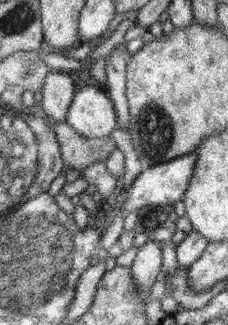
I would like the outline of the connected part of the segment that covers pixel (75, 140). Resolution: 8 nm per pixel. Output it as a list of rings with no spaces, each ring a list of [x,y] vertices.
[[[55,123],[52,126],[60,144],[62,164],[69,169],[82,172],[94,162],[105,160],[113,149],[117,149],[115,141],[109,136],[85,138],[77,134],[69,123]]]

